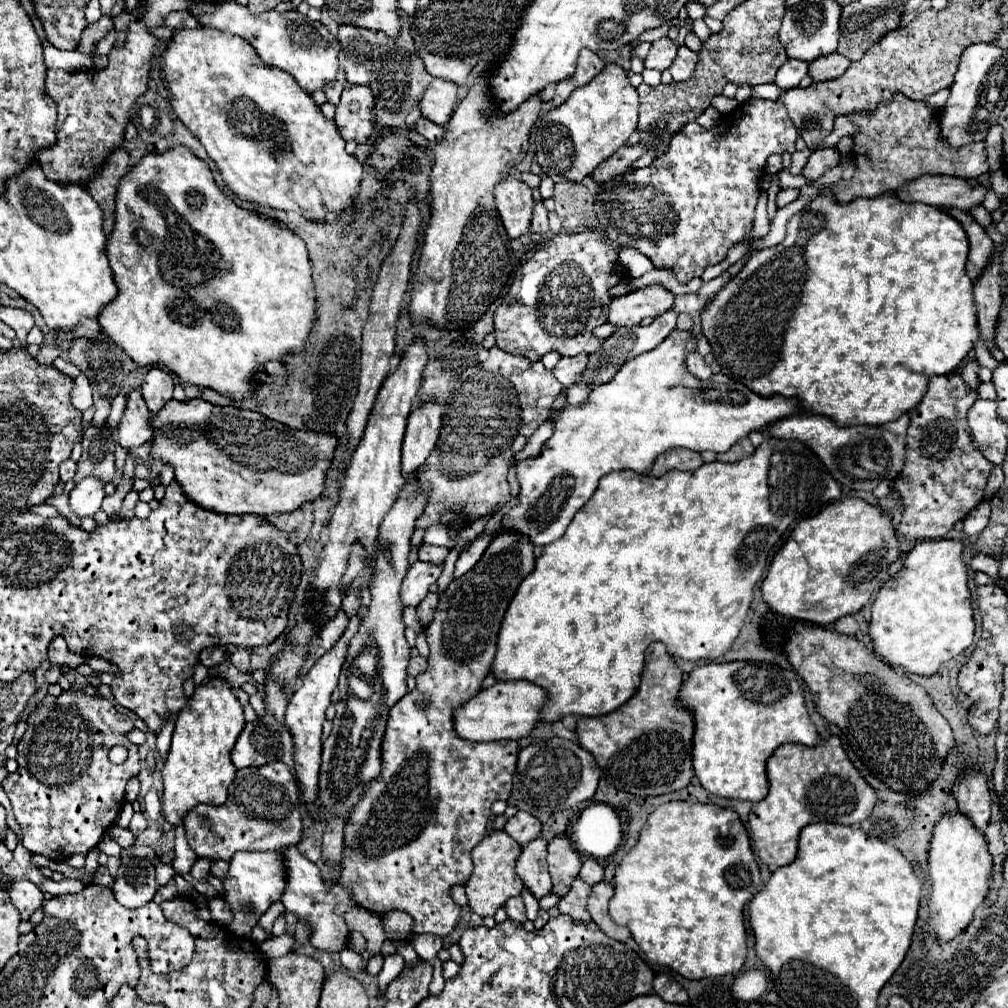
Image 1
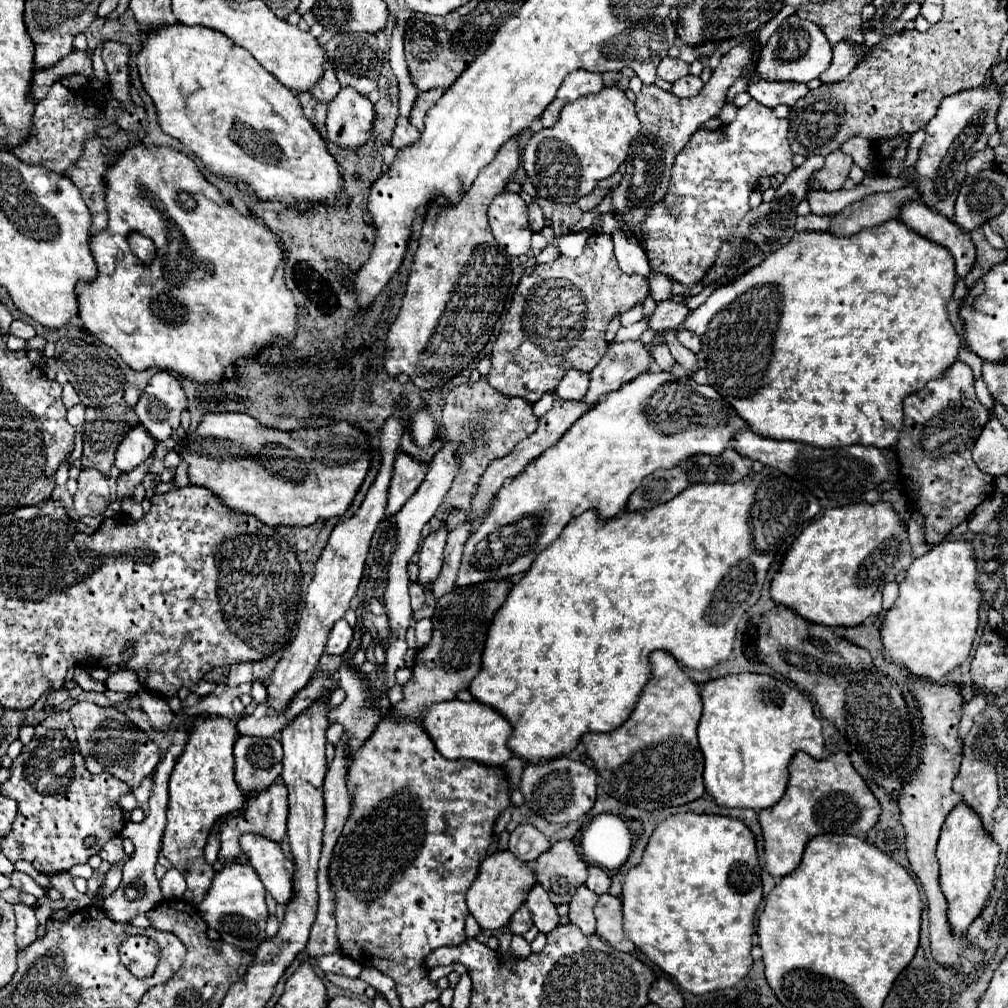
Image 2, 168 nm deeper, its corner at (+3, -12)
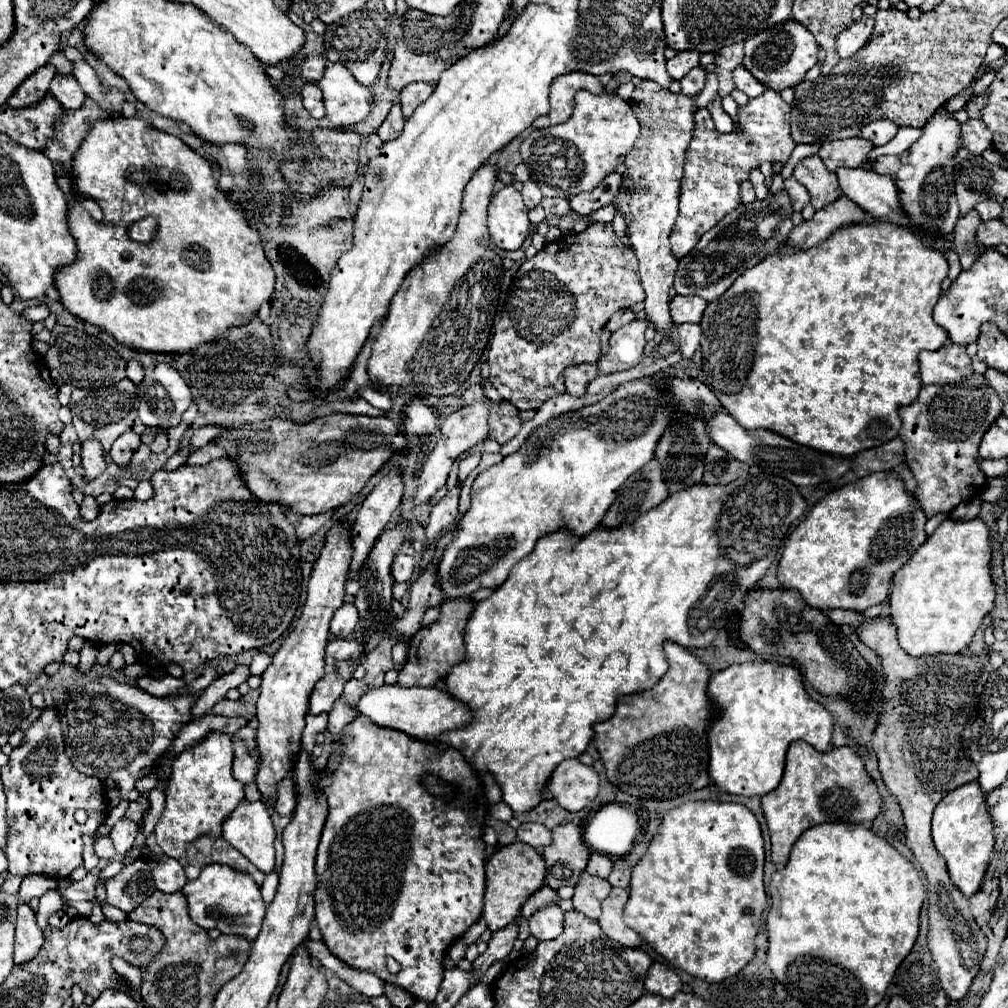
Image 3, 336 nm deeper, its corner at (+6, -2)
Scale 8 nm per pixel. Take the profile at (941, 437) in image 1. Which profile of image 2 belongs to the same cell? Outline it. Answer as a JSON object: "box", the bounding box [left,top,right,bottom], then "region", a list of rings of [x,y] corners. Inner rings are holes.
{"box":[896,360,994,546],"region":[[[956,360],[942,378],[930,380],[920,392],[910,394],[904,400],[904,428],[900,432],[900,440],[896,446],[900,460],[900,476],[904,484],[904,492],[916,504],[918,512],[926,518],[926,542],[930,546],[940,544],[954,526],[968,520],[974,508],[986,498],[992,490],[994,478],[978,470],[972,460],[972,446],[980,436],[980,430],[990,420],[990,410],[980,404],[974,394],[974,376],[966,362]]]}

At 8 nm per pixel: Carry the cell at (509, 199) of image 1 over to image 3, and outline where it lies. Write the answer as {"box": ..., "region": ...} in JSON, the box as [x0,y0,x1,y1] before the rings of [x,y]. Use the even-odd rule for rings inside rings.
{"box":[489,186,529,250],"region":[[[515,186],[501,188],[489,202],[489,234],[497,248],[517,250],[529,234],[527,208]]]}

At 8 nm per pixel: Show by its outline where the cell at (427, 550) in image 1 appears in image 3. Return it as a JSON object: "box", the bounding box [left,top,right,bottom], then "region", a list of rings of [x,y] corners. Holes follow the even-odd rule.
{"box":[393,554,417,582],"region":[[[399,554],[397,560],[393,562],[393,578],[397,582],[411,580],[411,574],[415,572],[415,566],[417,566],[417,560],[415,558],[409,558],[405,554]]]}

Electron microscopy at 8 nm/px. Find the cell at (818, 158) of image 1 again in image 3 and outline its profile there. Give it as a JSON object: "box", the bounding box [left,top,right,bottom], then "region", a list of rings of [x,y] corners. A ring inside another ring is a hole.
{"box":[819,138,873,172],"region":[[[847,138],[847,140],[833,140],[827,144],[821,144],[819,158],[825,162],[829,172],[837,172],[837,168],[857,168],[861,162],[867,160],[869,150],[873,144],[865,138]]]}

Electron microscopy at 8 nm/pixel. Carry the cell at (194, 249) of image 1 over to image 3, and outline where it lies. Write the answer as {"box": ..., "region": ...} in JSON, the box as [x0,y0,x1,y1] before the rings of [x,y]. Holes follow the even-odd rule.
{"box":[55,118,275,354],"region":[[[109,118],[109,120],[99,120],[91,132],[87,134],[87,138],[83,140],[81,148],[75,154],[73,160],[73,184],[77,188],[77,192],[81,196],[89,196],[93,200],[97,200],[97,204],[103,210],[103,220],[97,222],[93,220],[87,212],[81,212],[81,208],[71,208],[69,210],[69,228],[73,238],[77,240],[77,248],[79,248],[79,256],[71,266],[61,268],[55,274],[55,284],[59,288],[61,294],[61,302],[63,306],[77,318],[99,326],[101,330],[109,332],[115,340],[119,340],[123,346],[131,348],[131,350],[139,350],[139,352],[167,352],[167,354],[177,354],[177,352],[191,352],[195,348],[199,348],[203,342],[215,342],[217,336],[221,336],[225,330],[233,328],[233,326],[245,326],[249,324],[249,320],[259,312],[263,302],[273,302],[275,298],[275,272],[273,266],[269,264],[269,260],[265,258],[263,252],[263,242],[259,236],[259,230],[253,228],[247,222],[247,214],[245,210],[231,202],[219,188],[217,188],[217,180],[213,178],[211,172],[211,164],[199,156],[197,152],[193,152],[181,138],[155,130],[151,126],[147,126],[145,120],[141,118]],[[131,216],[153,216],[157,220],[157,238],[151,244],[139,244],[133,242],[127,236],[127,228],[131,224]]]}

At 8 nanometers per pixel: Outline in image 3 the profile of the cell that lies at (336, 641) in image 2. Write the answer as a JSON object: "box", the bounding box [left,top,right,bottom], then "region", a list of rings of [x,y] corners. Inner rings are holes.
{"box":[331,604,359,638],"region":[[[343,604],[331,620],[331,634],[335,638],[349,638],[355,630],[357,622],[359,622],[357,608],[353,604]]]}

